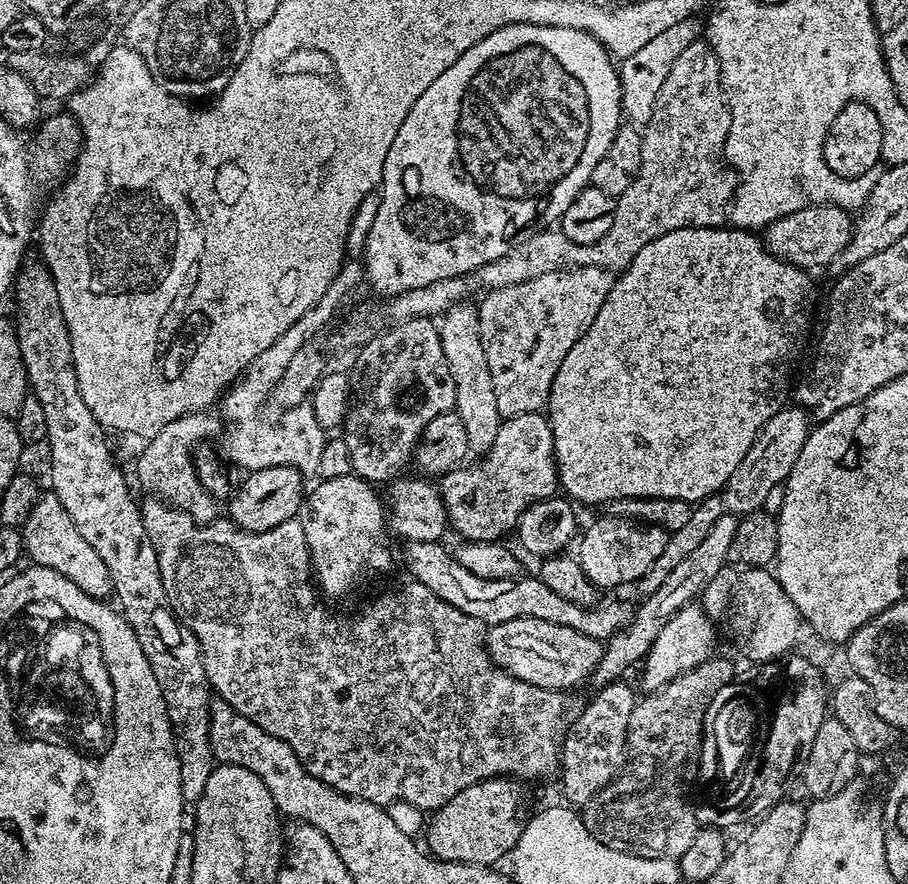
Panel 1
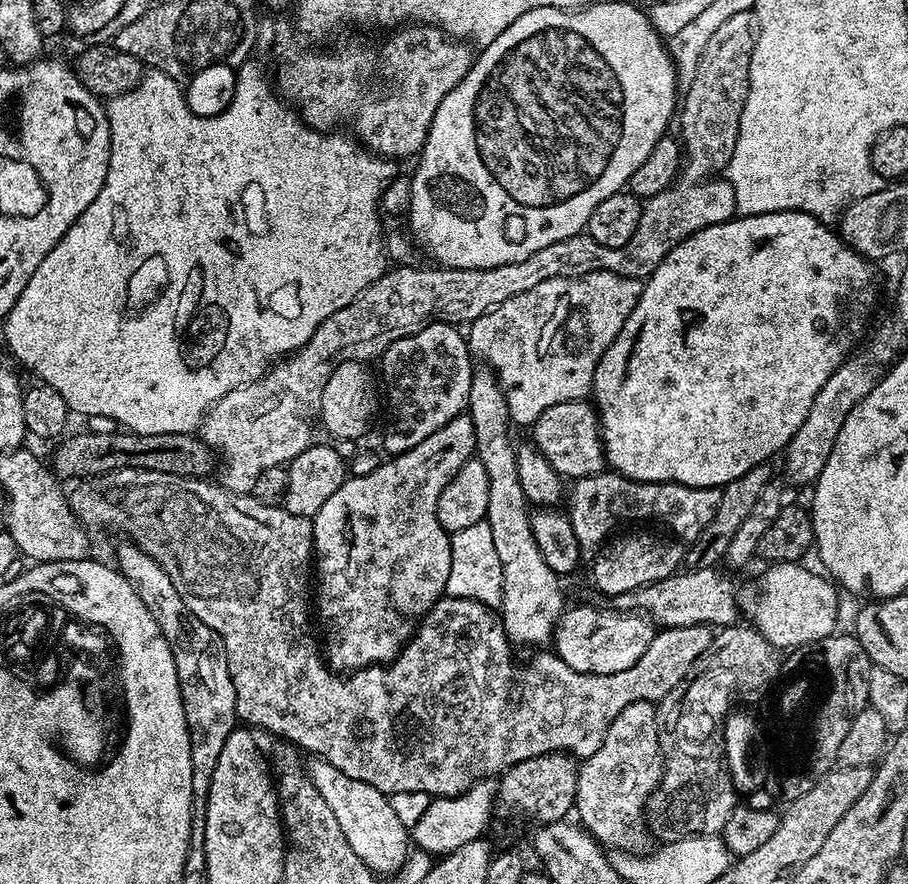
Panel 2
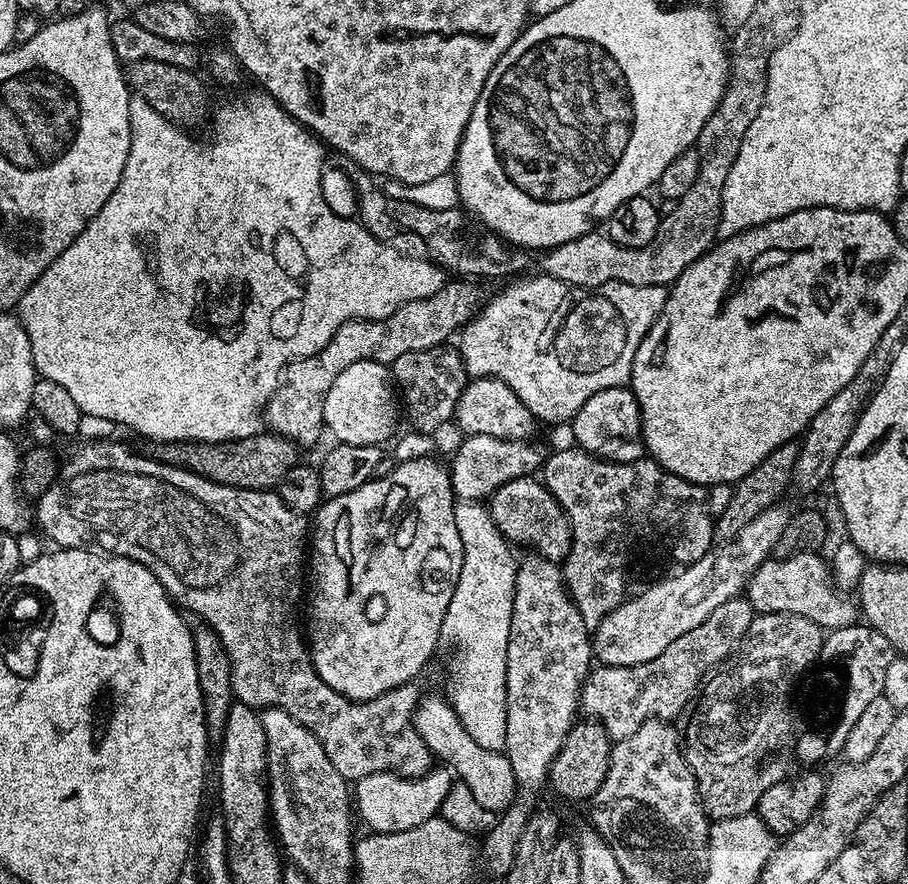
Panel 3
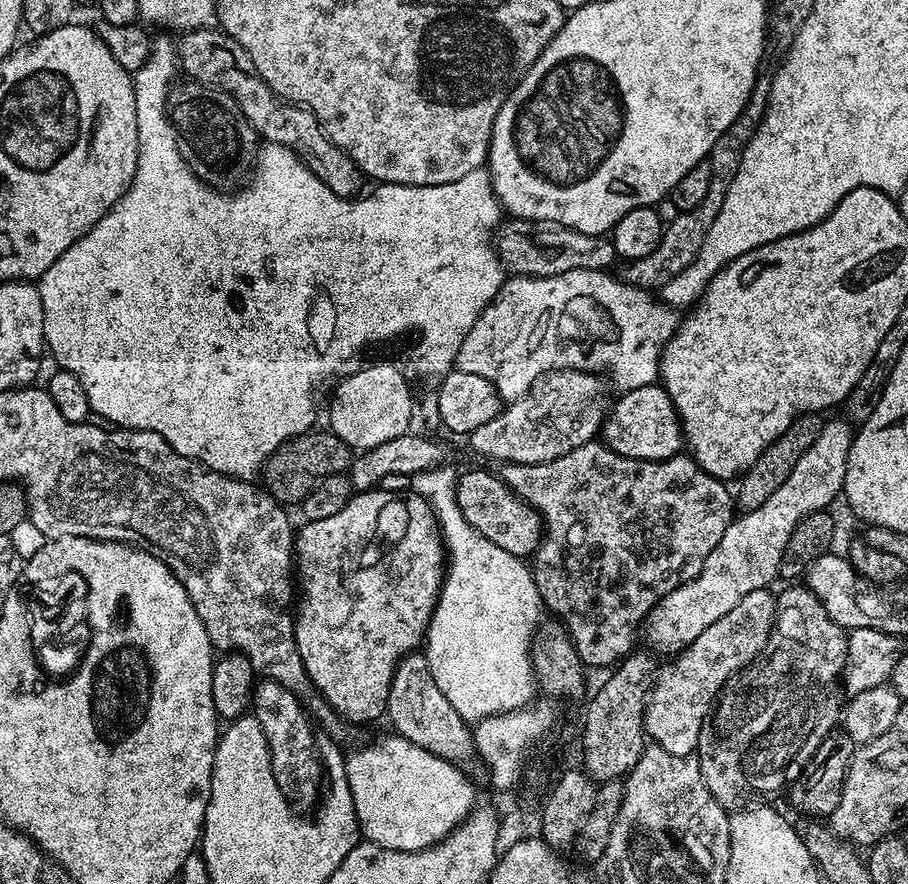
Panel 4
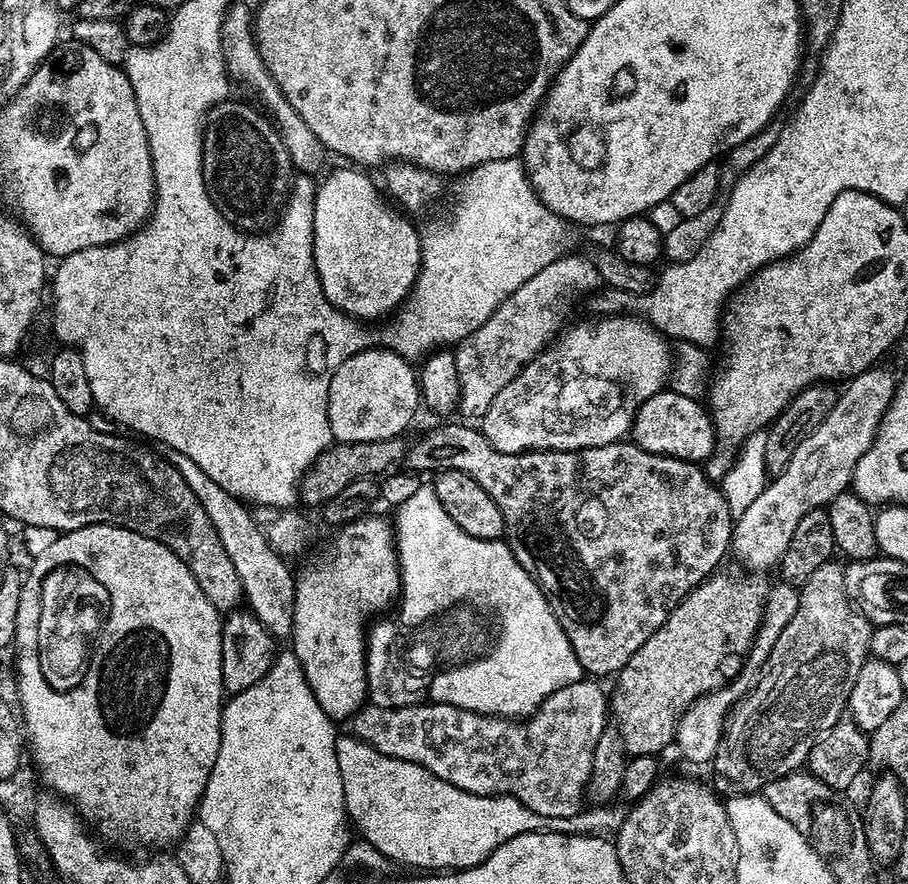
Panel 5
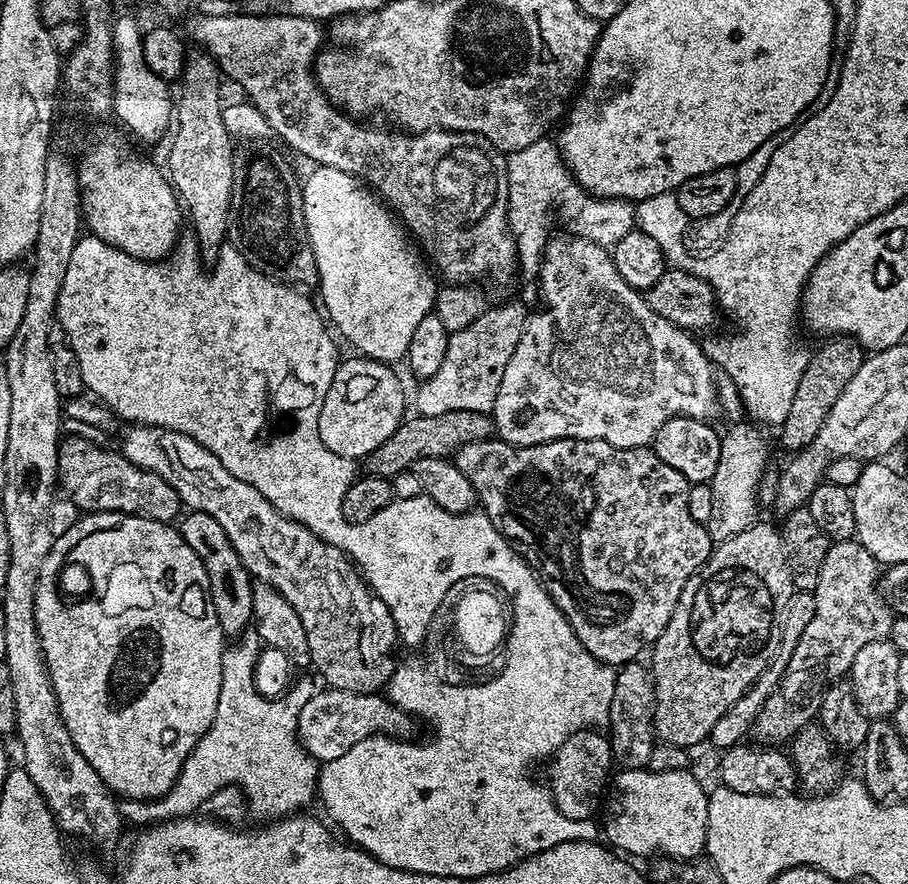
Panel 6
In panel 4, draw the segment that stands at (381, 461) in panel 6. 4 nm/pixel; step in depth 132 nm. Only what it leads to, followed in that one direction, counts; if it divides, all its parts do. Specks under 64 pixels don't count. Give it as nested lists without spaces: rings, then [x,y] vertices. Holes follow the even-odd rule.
[[[313,430],[295,436],[279,448],[262,469],[262,484],[268,495],[285,506],[303,505],[306,494],[322,482],[327,476],[338,476],[347,473],[352,466],[354,450],[342,438],[338,438],[331,430]],[[264,480],[264,481],[263,481]]]

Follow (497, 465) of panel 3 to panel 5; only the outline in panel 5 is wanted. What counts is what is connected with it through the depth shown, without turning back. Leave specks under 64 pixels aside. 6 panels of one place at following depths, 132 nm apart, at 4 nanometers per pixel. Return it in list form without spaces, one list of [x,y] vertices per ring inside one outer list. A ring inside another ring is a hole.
[[[604,314],[599,318],[592,318],[596,320],[588,320],[585,324],[580,324],[577,328],[571,328],[571,326],[565,327],[563,331],[557,335],[556,339],[552,341],[551,344],[548,345],[544,351],[538,353],[527,366],[519,372],[516,377],[514,377],[511,382],[509,382],[506,386],[502,386],[502,390],[498,390],[498,394],[495,398],[490,402],[490,410],[486,410],[486,414],[482,417],[482,431],[484,433],[484,437],[488,439],[489,442],[493,446],[495,446],[498,450],[502,450],[503,452],[541,452],[542,450],[562,450],[563,452],[573,452],[574,450],[578,450],[579,448],[593,448],[594,446],[606,446],[607,444],[614,444],[620,441],[623,441],[625,437],[629,435],[632,431],[632,423],[634,422],[634,418],[636,417],[636,411],[640,409],[642,406],[642,402],[646,402],[646,398],[650,398],[654,394],[658,394],[659,392],[665,391],[667,382],[669,383],[670,377],[674,372],[674,352],[668,349],[669,341],[665,339],[663,335],[657,329],[653,328],[651,324],[648,323],[647,320],[643,318],[637,318],[632,314]]]

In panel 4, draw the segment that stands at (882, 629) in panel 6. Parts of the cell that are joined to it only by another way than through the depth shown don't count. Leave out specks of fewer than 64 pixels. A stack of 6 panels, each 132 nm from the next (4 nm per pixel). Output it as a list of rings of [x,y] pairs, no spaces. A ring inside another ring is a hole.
[[[785,588],[788,589],[776,596],[776,621],[772,623],[766,646],[743,672],[725,684],[700,735],[698,750],[710,752],[698,754],[700,772],[710,776],[710,780],[704,780],[706,786],[725,810],[743,810],[755,805],[763,801],[760,800],[763,796],[798,779],[814,750],[837,727],[846,703],[842,677],[850,641],[844,637],[845,629],[828,617],[826,606],[809,588]]]

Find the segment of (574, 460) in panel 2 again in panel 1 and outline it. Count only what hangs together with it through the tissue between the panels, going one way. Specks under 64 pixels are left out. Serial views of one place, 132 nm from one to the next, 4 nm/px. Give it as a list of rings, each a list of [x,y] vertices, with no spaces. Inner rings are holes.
[[[539,411],[507,417],[500,425],[498,438],[494,438],[494,446],[490,446],[490,450],[483,453],[481,460],[484,461],[473,468],[465,467],[463,470],[445,472],[438,480],[440,499],[448,512],[451,531],[456,531],[461,536],[459,539],[464,542],[499,541],[499,536],[506,535],[511,528],[513,531],[519,525],[520,516],[531,504],[555,497],[558,492],[554,438],[547,415]]]

